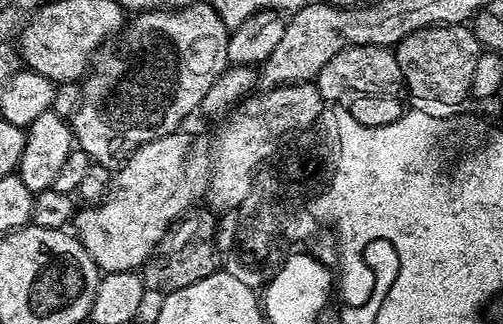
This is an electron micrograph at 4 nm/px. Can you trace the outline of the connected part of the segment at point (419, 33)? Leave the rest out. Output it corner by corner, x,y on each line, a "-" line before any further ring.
429,25
412,31
394,49
396,63
400,63
406,92
418,103
439,101
442,105
458,105
471,96
472,74
480,46
473,28
460,25

